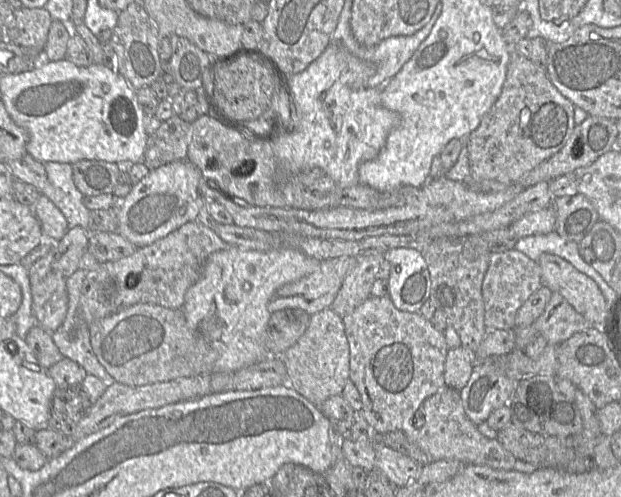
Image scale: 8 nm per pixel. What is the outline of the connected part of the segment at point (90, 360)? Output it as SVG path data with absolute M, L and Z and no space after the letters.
M78 268L66 278L69 298L67 314L61 326L51 333L51 337L63 357L78 363L87 374L104 382L116 382L112 381L95 356L90 342L88 324L78 315L78 304L86 273L87 271Z

